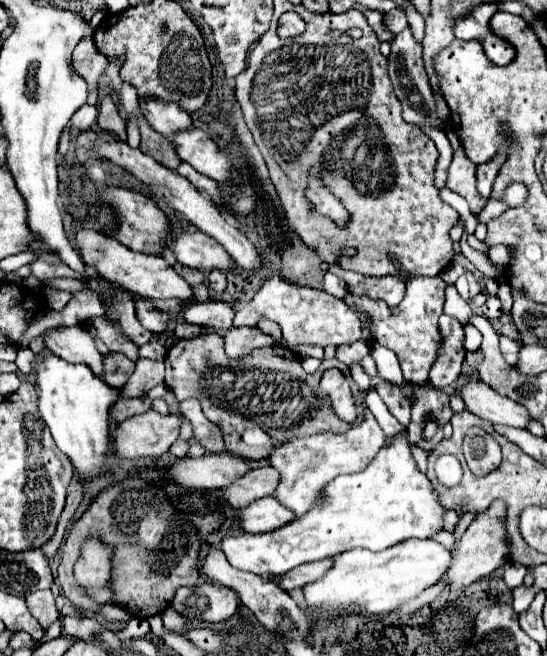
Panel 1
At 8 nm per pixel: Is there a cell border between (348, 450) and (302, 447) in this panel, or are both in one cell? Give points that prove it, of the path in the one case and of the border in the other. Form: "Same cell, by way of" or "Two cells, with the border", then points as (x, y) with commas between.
Same cell, by way of (325, 460)

